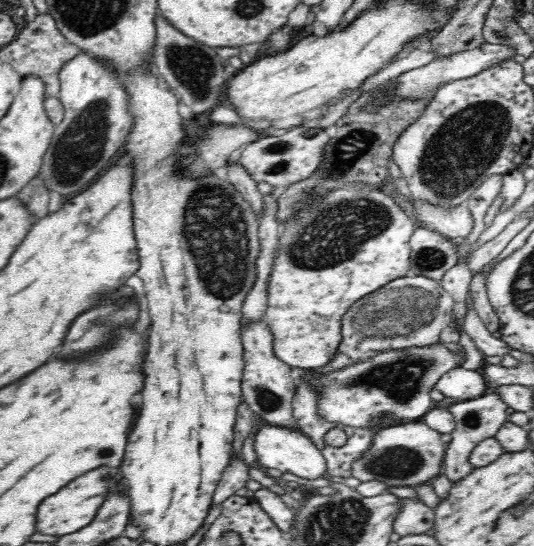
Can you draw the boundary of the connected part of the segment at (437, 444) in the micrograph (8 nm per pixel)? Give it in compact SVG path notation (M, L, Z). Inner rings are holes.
M422 420L415 422L401 422L389 426L383 426L372 438L370 447L365 449L355 460L350 462L350 476L360 482L383 482L386 488L407 488L431 484L435 478L443 474L442 465L447 444L441 440L441 433L429 428Z

